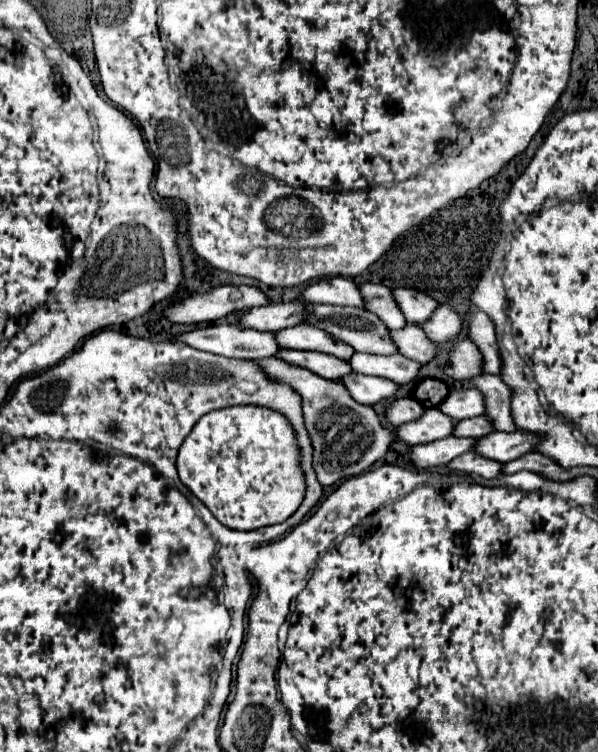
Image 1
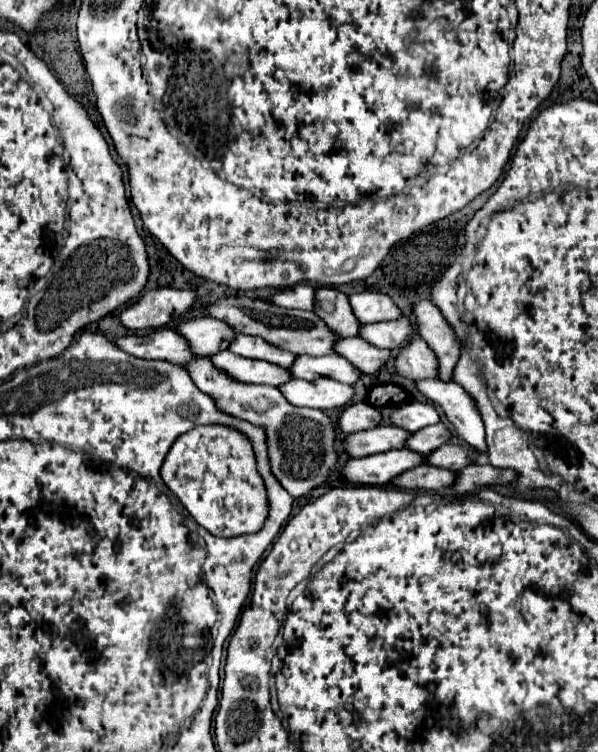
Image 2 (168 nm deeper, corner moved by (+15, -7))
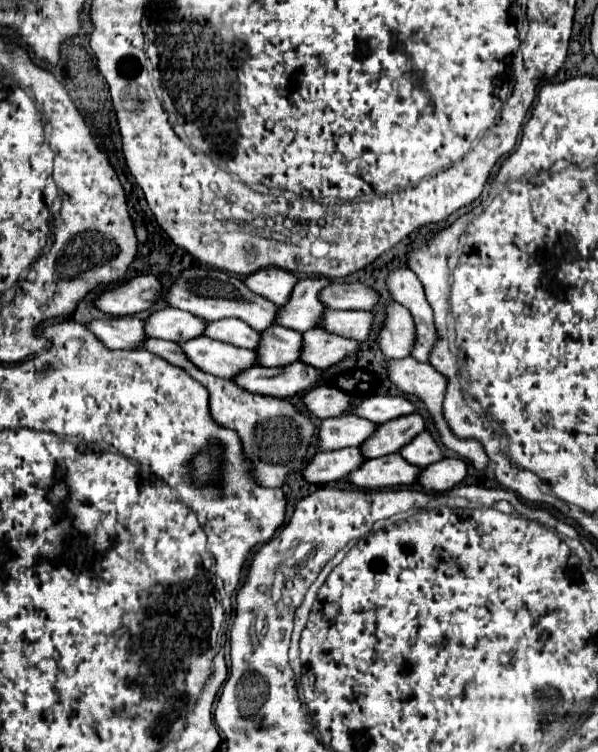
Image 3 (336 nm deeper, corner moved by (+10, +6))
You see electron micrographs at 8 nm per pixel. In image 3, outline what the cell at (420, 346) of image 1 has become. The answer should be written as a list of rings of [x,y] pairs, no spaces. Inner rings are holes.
[[[308,330],[302,334],[302,362],[326,370],[332,364],[340,362],[348,354],[356,354],[360,342],[348,340],[336,334],[326,334],[324,330]]]

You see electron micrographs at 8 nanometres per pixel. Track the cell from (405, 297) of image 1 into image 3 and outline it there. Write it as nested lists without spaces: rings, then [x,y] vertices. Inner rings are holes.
[[[328,284],[318,294],[322,306],[330,310],[372,310],[380,302],[378,294],[364,284]]]

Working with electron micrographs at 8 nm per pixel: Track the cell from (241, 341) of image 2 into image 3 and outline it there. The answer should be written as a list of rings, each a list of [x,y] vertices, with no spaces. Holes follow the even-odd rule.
[[[222,318],[216,322],[208,322],[204,336],[226,342],[226,344],[234,344],[238,348],[256,348],[260,342],[260,336],[256,330],[250,330],[250,326],[246,326],[246,322],[236,320],[236,318]]]

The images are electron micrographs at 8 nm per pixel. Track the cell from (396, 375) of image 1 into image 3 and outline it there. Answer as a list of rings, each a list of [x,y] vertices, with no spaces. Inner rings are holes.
[[[270,326],[260,334],[262,346],[258,346],[256,362],[262,366],[284,366],[300,356],[302,348],[302,334],[282,326]]]

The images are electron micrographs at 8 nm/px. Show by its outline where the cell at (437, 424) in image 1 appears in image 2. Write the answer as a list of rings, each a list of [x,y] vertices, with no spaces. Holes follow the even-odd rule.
[[[379,425],[349,435],[345,441],[345,451],[351,457],[367,457],[375,453],[385,453],[389,449],[401,449],[405,447],[405,439],[409,439],[409,431],[401,431],[401,427],[391,425]]]

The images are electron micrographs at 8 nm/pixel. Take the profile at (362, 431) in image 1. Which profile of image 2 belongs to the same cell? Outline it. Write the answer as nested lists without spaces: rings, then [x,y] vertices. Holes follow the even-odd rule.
[[[197,359],[185,365],[191,373],[195,385],[209,393],[221,411],[235,415],[239,419],[247,419],[255,425],[263,425],[267,429],[271,471],[279,479],[279,483],[293,497],[303,497],[317,487],[323,487],[329,481],[329,475],[339,469],[339,451],[337,451],[337,423],[319,409],[293,407],[277,387],[253,385],[253,383],[233,383],[229,375],[221,375],[217,367],[213,367],[211,359]]]

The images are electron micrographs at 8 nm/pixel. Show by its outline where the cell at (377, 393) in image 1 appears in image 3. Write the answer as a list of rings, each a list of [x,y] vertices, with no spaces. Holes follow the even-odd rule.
[[[290,362],[290,366],[250,366],[250,370],[242,370],[232,378],[238,386],[248,392],[262,394],[262,396],[296,396],[312,386],[316,386],[322,376],[320,370],[306,366],[302,362]]]

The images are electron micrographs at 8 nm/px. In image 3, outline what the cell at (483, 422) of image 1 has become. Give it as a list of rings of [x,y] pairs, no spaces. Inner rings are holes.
[[[406,414],[402,418],[380,424],[374,434],[366,442],[362,442],[360,450],[362,454],[366,454],[366,458],[394,454],[420,432],[424,432],[424,418],[420,414]]]

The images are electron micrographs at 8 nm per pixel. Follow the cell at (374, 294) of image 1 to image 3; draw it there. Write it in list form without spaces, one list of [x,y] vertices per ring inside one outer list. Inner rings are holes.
[[[300,280],[292,294],[290,300],[278,308],[278,326],[292,328],[298,332],[306,332],[316,326],[318,318],[324,312],[324,306],[318,300],[318,292],[328,286],[328,280]]]

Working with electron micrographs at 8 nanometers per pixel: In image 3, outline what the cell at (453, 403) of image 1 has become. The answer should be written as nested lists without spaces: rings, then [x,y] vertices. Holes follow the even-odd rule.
[[[370,396],[360,404],[352,406],[352,414],[358,418],[366,418],[374,424],[388,422],[398,416],[406,416],[416,412],[414,404],[404,396]]]

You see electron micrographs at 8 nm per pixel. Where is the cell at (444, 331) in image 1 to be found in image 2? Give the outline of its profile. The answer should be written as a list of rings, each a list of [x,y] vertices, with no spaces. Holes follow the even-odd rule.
[[[401,317],[397,321],[385,323],[367,323],[361,327],[361,337],[377,347],[397,351],[409,343],[413,335],[413,323],[409,317]]]

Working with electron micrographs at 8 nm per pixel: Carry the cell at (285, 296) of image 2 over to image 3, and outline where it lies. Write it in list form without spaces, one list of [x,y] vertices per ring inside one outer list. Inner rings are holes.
[[[260,270],[244,276],[242,282],[246,284],[246,288],[254,290],[254,294],[262,294],[262,298],[268,298],[276,306],[284,306],[290,298],[290,290],[298,280],[286,270]]]

